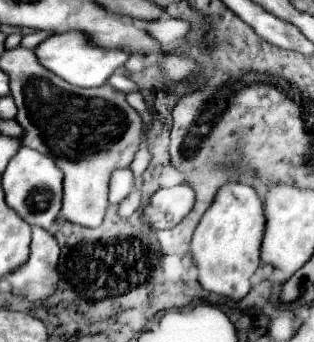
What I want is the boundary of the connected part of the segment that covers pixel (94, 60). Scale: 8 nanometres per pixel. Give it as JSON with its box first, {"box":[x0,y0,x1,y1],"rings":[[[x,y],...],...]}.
{"box":[34,32,130,88],"rings":[[[82,32],[52,34],[36,46],[34,54],[46,70],[52,70],[56,76],[64,78],[68,84],[80,86],[80,88],[102,86],[130,58],[126,50],[104,50],[104,48],[94,46]]]}

